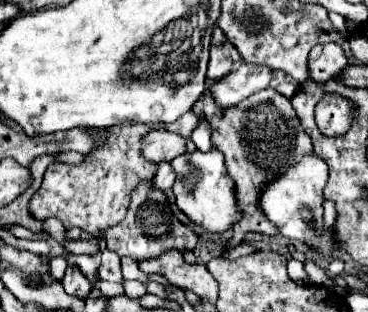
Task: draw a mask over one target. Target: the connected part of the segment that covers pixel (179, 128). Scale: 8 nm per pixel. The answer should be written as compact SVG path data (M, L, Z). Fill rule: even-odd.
M189 111L189 113L185 113L181 119L177 119L177 121L173 123L159 123L157 124L157 127L158 129L172 131L185 138L189 138L193 129L197 127L197 123L199 123L199 119Z

